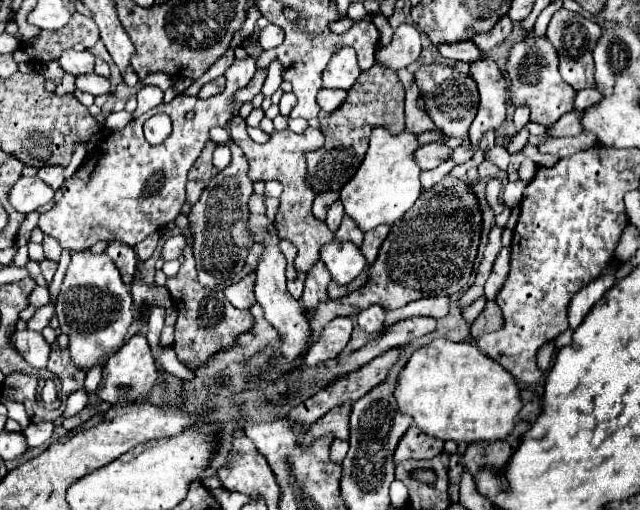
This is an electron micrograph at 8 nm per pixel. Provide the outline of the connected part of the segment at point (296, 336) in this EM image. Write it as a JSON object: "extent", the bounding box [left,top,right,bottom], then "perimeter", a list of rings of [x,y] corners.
{"extent":[247,214,311,362],"perimeter":[[[251,214],[249,224],[247,224],[247,232],[253,238],[255,244],[263,244],[263,252],[257,260],[257,282],[255,282],[255,298],[257,302],[263,306],[265,310],[265,318],[273,324],[275,330],[279,330],[279,336],[283,338],[283,356],[289,362],[295,362],[299,358],[299,354],[303,354],[303,348],[311,336],[309,330],[309,322],[301,312],[301,304],[287,292],[285,286],[285,256],[279,250],[279,236],[275,230],[275,224],[269,220],[267,214]]]}

